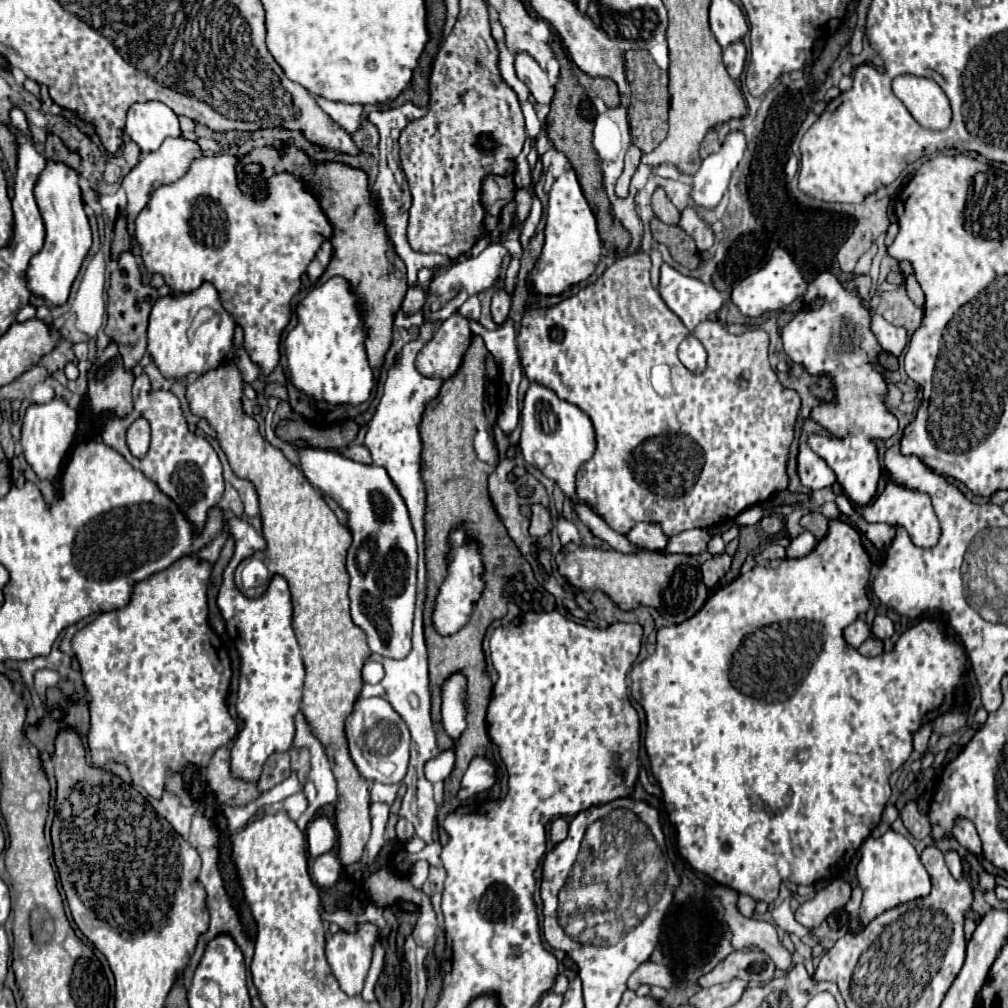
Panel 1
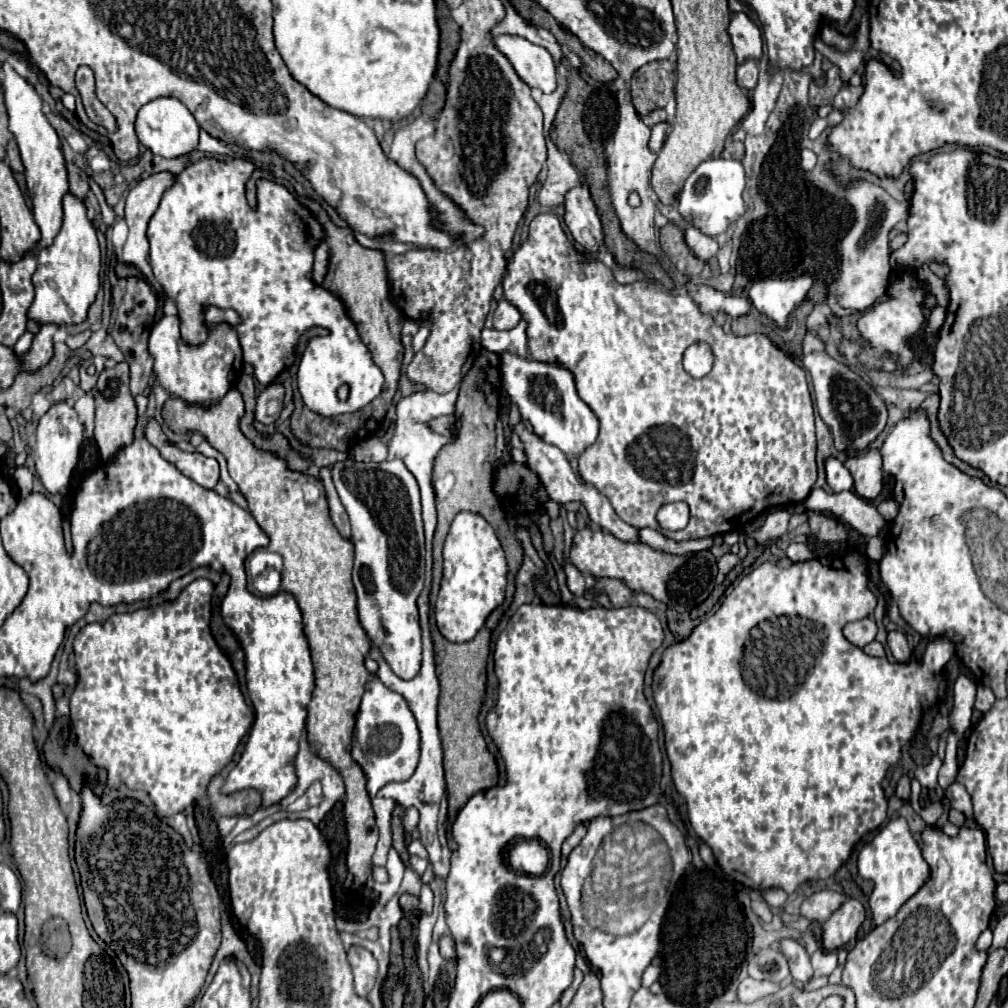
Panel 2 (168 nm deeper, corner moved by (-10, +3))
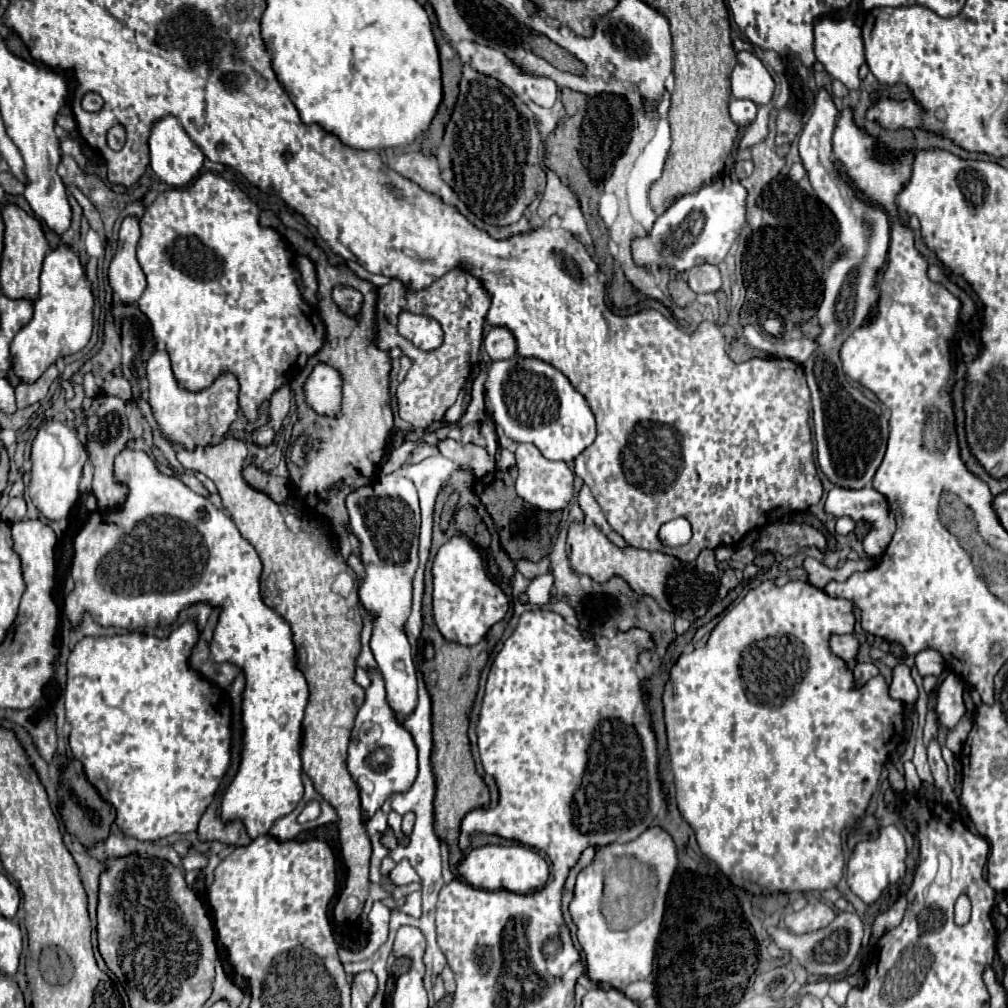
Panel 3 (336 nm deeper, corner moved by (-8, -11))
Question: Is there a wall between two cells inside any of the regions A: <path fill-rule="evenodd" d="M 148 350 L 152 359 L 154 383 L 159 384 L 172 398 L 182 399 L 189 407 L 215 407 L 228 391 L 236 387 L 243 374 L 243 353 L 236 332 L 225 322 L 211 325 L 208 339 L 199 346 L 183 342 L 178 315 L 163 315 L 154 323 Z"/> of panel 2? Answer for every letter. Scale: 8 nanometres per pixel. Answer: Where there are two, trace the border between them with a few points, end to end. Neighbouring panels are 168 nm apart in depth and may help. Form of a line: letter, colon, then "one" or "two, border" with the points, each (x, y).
A: one

